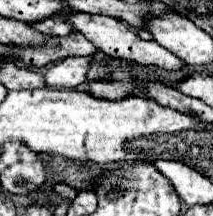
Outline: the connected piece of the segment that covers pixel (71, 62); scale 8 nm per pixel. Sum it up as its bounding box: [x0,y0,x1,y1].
[43,57,91,89]

